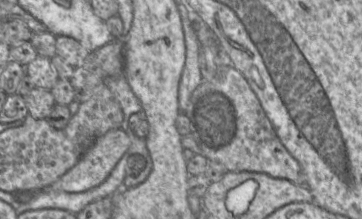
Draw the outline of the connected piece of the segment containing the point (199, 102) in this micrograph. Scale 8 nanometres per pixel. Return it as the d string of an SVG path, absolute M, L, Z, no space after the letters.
M222 66L213 80L202 81L194 90L185 114L191 121L189 135L209 161L223 164L230 172L265 173L305 185L300 164L281 143L257 95L233 66Z

